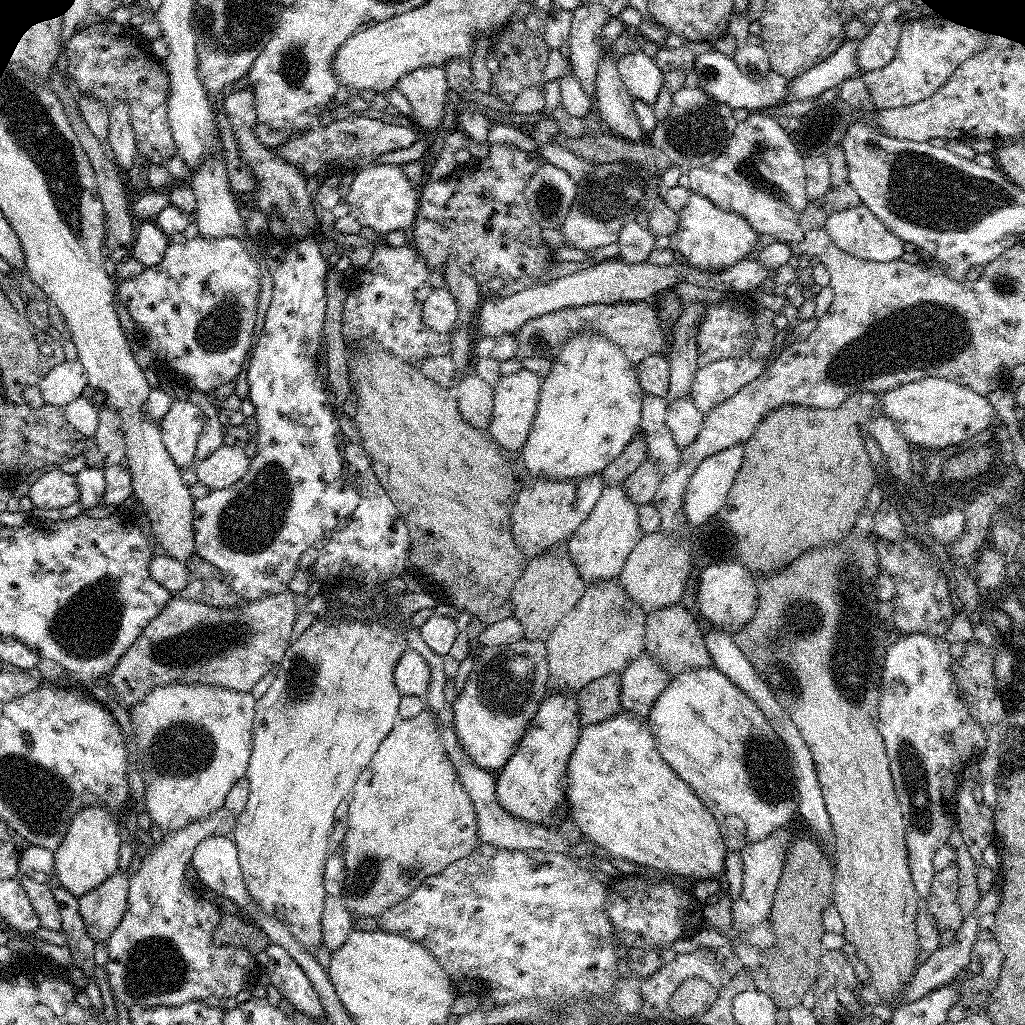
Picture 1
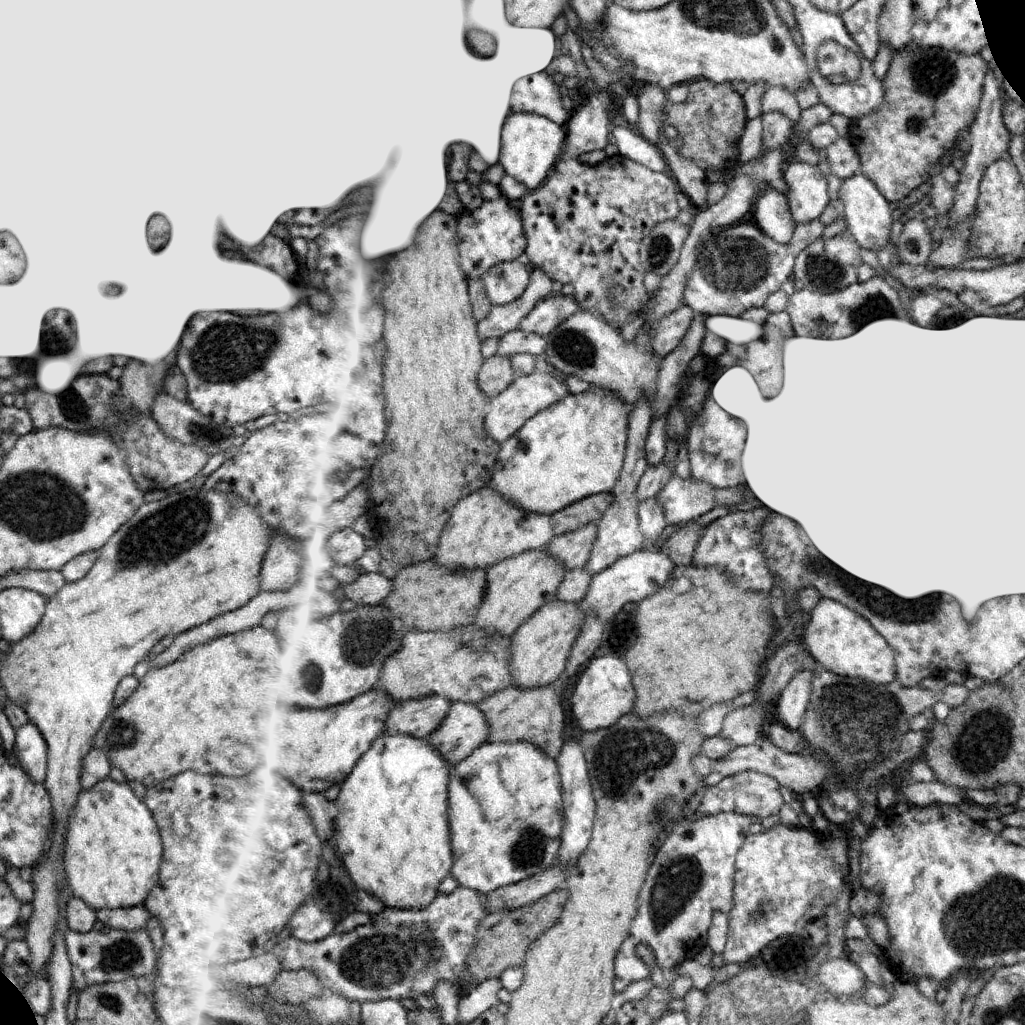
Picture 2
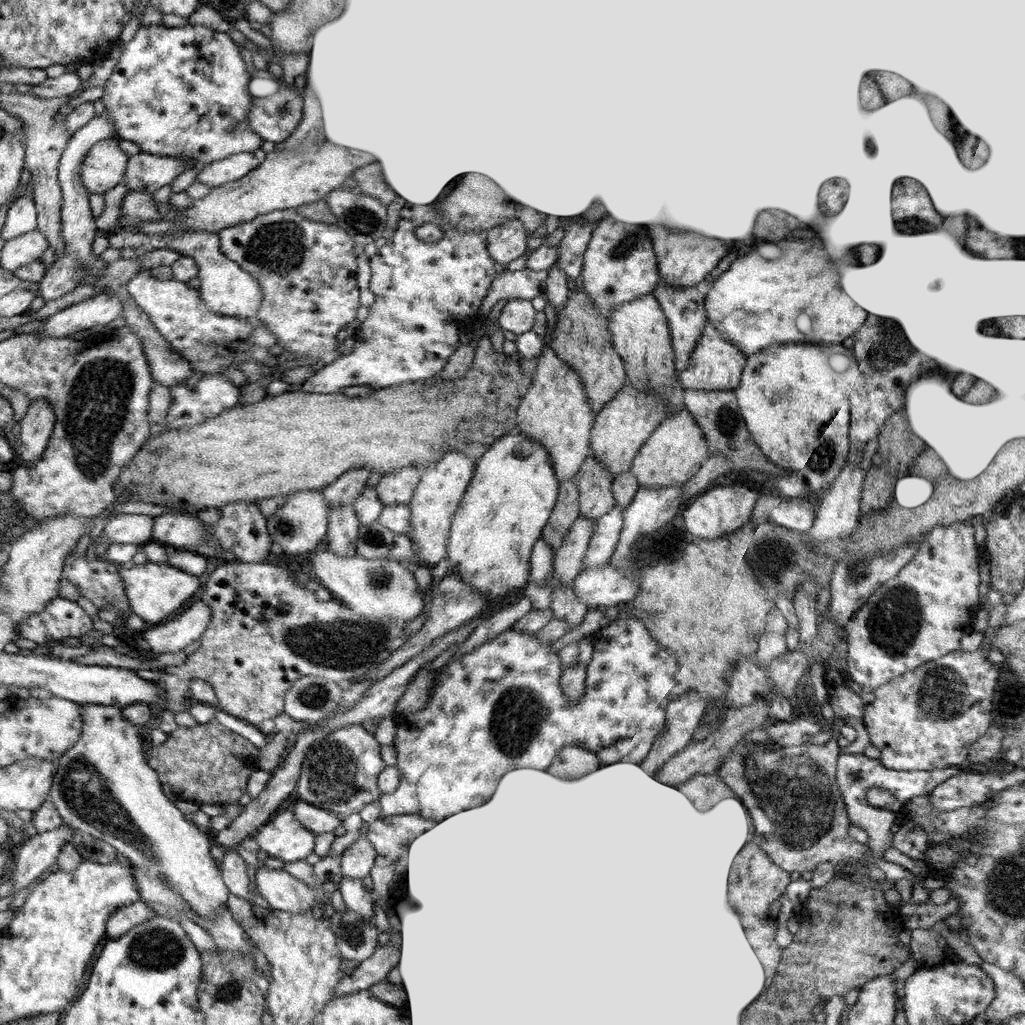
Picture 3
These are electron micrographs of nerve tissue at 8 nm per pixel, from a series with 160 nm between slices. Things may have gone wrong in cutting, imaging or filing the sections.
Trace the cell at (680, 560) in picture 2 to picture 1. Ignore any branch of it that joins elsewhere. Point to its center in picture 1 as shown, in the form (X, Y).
(891, 321)

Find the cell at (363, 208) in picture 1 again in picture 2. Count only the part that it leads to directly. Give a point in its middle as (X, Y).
(530, 144)

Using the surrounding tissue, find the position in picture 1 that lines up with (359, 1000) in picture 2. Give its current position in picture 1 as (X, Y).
(732, 995)

